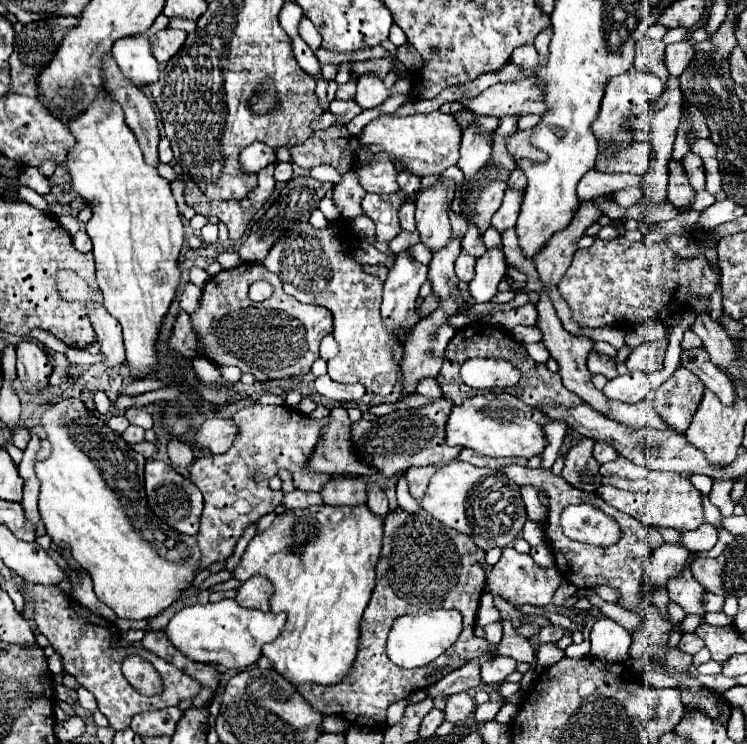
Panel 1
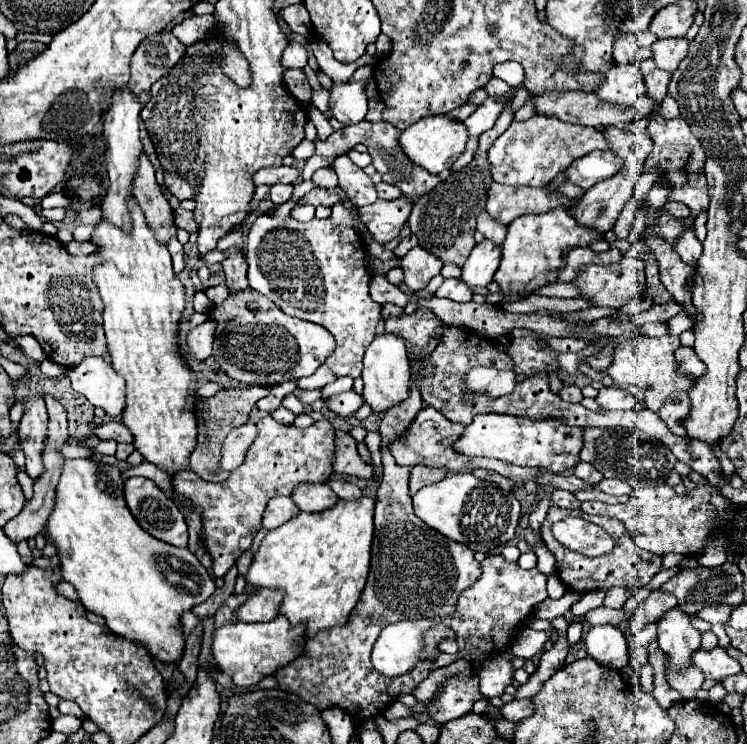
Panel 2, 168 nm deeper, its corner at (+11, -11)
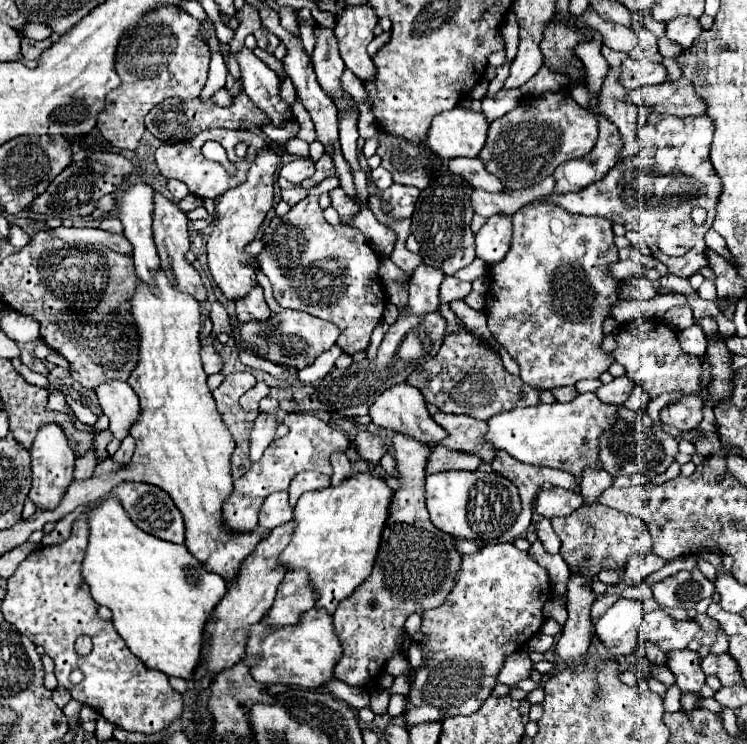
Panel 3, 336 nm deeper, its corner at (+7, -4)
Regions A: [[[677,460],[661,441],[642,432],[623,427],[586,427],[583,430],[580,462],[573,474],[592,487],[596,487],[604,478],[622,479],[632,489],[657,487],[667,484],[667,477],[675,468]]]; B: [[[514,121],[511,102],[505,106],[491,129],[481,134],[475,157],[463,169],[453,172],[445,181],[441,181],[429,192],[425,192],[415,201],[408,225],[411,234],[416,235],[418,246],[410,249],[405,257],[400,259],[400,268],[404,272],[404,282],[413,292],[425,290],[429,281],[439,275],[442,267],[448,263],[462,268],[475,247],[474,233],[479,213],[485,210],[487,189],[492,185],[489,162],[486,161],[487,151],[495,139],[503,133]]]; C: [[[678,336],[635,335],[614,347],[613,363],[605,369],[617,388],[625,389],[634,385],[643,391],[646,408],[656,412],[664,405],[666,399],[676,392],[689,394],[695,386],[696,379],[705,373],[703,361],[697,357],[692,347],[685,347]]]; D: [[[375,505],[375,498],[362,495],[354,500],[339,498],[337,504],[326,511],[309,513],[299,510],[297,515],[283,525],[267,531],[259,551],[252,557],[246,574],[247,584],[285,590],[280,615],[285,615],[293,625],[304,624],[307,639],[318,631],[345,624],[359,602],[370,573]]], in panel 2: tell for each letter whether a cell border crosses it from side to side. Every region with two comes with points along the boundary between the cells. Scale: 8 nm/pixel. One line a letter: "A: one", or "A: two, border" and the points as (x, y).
A: two, border (580, 462), (585, 461), (592, 464), (604, 477)
B: two, border (418, 246), (424, 248), (444, 264)
C: two, border (680, 344), (674, 351), (674, 359), (679, 369), (690, 374), (695, 380)
D: one

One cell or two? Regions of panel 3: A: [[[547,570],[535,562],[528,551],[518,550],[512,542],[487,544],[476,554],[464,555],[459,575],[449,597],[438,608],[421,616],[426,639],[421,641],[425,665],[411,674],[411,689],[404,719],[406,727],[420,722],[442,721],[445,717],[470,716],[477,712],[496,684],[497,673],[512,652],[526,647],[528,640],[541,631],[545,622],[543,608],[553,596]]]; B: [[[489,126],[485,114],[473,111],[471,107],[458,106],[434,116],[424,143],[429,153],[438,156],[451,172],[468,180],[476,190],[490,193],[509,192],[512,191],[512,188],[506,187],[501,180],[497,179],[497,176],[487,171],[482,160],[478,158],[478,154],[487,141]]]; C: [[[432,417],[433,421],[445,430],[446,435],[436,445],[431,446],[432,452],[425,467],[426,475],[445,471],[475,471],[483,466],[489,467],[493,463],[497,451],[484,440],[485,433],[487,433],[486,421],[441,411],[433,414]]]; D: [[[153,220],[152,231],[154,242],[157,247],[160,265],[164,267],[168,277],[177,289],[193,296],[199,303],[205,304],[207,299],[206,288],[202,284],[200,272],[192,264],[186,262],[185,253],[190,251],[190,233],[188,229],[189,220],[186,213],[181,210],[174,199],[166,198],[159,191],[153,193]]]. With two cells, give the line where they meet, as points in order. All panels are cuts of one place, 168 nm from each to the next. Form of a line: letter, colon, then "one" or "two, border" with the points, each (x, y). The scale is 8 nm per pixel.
A: one
B: two, border (477, 157), (459, 156), (450, 159), (445, 164)
C: two, border (436, 445), (444, 445), (457, 451), (473, 453), (483, 465)
D: one

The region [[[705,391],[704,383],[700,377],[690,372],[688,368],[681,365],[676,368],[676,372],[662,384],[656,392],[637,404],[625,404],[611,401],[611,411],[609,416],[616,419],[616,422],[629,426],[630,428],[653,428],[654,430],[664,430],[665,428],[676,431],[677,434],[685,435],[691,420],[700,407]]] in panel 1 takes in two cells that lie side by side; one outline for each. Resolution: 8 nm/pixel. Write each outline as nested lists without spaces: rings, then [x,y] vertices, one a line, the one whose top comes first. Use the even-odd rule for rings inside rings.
[[[681,365],[656,392],[651,392],[653,407],[667,429],[685,435],[700,407],[705,391],[700,377]]]
[[[651,396],[637,404],[611,401],[609,416],[611,419],[616,419],[616,422],[634,429],[664,430],[666,428],[664,421],[657,415],[656,409],[653,407],[653,397]]]

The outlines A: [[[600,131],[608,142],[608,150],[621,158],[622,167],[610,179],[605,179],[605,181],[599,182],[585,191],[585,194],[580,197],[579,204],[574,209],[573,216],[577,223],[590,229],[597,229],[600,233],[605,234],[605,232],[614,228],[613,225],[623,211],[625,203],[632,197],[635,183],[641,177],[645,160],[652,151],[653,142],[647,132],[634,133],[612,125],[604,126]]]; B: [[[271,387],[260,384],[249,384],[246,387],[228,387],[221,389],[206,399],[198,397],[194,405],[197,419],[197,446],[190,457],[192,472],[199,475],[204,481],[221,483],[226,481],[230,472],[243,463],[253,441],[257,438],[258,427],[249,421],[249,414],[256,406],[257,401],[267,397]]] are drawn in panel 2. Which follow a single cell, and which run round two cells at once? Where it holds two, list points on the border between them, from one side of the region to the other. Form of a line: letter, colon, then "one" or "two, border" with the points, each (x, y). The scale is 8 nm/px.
A: one
B: two, border (249, 421), (233, 428), (222, 442), (219, 466), (229, 472)

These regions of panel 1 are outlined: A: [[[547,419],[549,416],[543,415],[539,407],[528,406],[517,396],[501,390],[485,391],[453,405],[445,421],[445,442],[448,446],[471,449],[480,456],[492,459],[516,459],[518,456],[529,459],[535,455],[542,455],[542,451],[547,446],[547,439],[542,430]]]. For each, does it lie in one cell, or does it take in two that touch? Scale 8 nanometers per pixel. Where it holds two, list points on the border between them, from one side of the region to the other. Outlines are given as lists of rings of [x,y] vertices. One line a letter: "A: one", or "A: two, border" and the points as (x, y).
A: one

